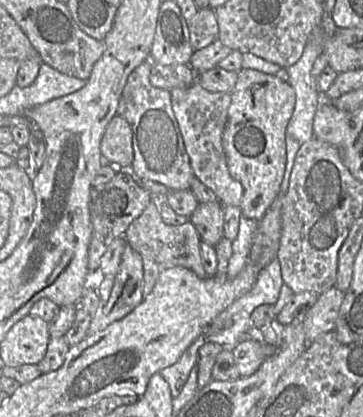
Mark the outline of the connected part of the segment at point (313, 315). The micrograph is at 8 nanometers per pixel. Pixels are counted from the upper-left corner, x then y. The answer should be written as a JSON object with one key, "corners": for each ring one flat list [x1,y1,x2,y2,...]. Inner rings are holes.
{"corners":[[336,286,318,296,315,304,303,316,306,346,320,335,336,329,336,321,345,292]]}

